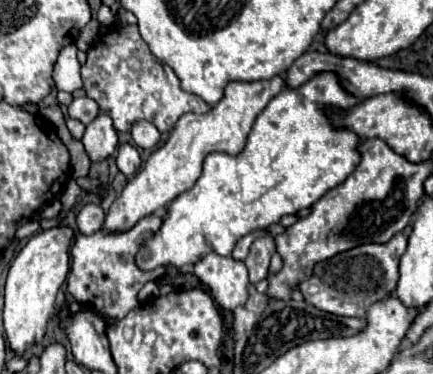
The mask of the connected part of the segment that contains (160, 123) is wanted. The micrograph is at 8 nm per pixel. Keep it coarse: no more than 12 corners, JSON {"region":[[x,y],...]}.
{"region":[[138,25],[100,37],[82,65],[116,131],[172,131],[210,105],[180,89]]}

